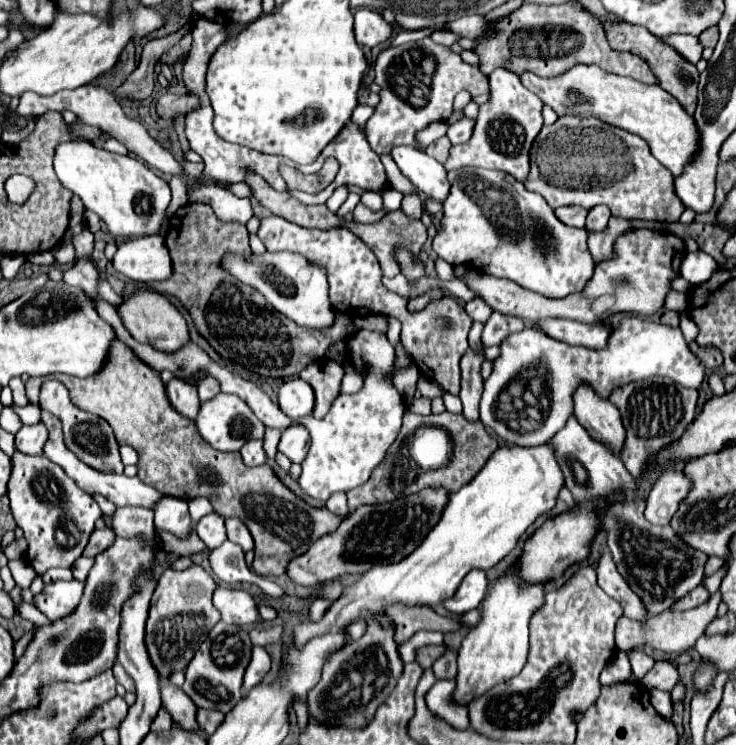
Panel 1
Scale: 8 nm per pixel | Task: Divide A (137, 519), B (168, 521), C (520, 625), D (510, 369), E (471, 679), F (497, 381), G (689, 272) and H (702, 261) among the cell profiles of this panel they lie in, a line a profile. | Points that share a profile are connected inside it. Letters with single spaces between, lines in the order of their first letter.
A
B
C E
D F
G H

